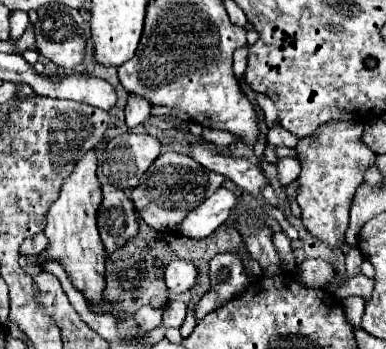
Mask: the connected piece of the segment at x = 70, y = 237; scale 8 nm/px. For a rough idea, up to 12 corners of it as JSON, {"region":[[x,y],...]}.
{"region":[[96,148],[64,178],[44,234],[46,258],[104,306],[106,250],[96,228],[102,202]]}

